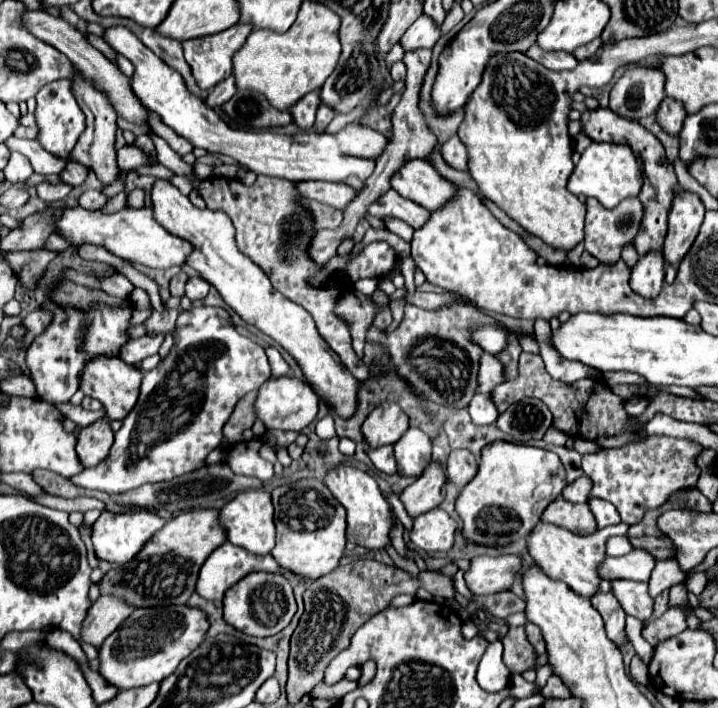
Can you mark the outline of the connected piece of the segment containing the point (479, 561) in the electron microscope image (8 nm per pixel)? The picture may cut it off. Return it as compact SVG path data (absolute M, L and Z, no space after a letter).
M478 556L472 558L470 572L464 574L468 588L478 594L494 594L510 590L522 572L522 556Z

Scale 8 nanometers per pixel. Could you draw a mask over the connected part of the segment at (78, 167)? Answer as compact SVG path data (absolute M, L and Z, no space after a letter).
M70 160L68 166L62 170L60 178L62 178L62 182L66 182L70 186L80 186L88 178L88 168L84 164L80 164L80 162Z

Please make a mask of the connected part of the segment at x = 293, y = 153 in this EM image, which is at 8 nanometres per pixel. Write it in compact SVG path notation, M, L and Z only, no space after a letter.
M110 26L104 30L106 44L112 46L114 52L126 56L134 64L134 76L132 76L132 90L138 96L138 100L148 106L154 114L162 118L166 126L170 126L176 134L190 140L194 146L200 146L208 152L218 152L234 158L248 170L264 176L274 178L286 178L292 182L304 182L304 180L322 180L331 182L344 182L348 176L356 176L362 182L372 176L376 168L376 158L380 152L384 152L388 138L372 128L360 126L360 124L348 124L338 134L325 132L298 132L294 136L284 134L272 134L272 132L252 132L252 130L232 130L226 126L226 122L208 108L200 98L192 96L182 76L172 70L168 64L164 64L150 48L144 48L144 44L138 40L136 34L132 34L124 26Z

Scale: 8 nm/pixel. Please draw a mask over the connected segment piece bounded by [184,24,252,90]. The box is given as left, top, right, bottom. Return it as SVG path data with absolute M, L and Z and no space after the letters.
M234 24L224 32L184 42L184 58L202 90L214 88L232 74L232 56L242 48L250 32L250 24Z

